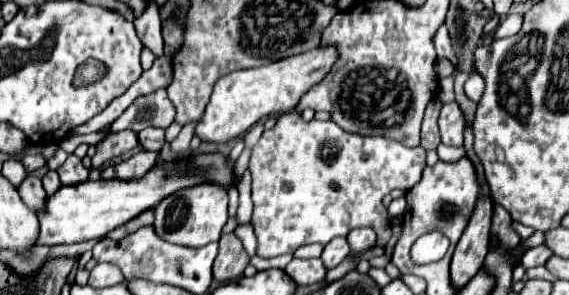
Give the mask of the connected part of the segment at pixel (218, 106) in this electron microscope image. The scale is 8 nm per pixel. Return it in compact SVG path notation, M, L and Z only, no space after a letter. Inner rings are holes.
M334 47L308 51L290 59L280 59L270 65L254 67L254 69L240 69L234 73L224 75L218 79L212 91L212 99L202 115L202 119L196 123L194 133L206 141L206 143L226 143L230 139L236 139L244 135L254 123L258 123L262 117L270 117L274 113L288 113L296 107L298 99L318 81L322 81L322 75L330 71L334 59L338 53Z

